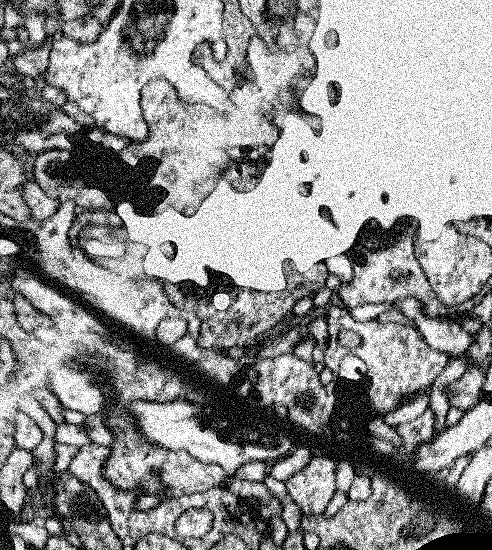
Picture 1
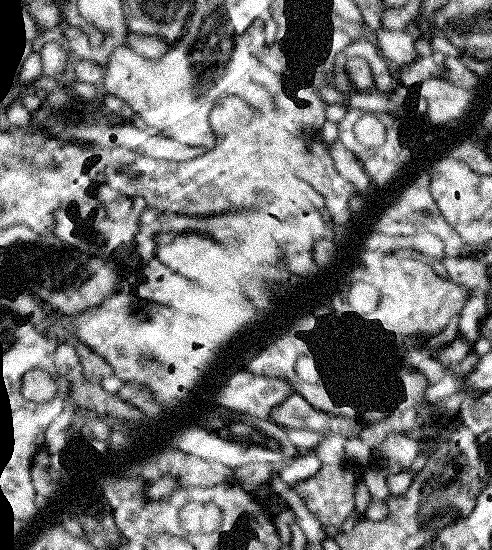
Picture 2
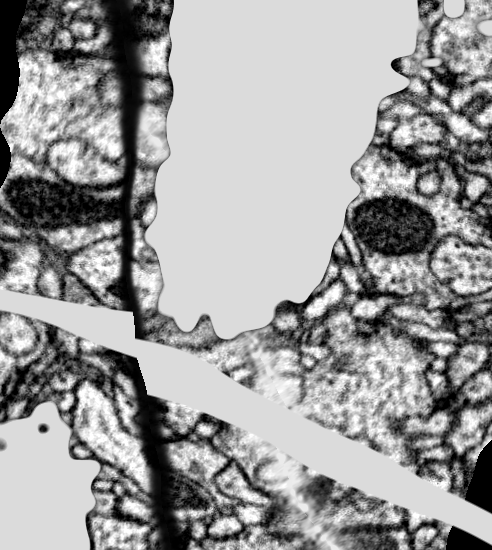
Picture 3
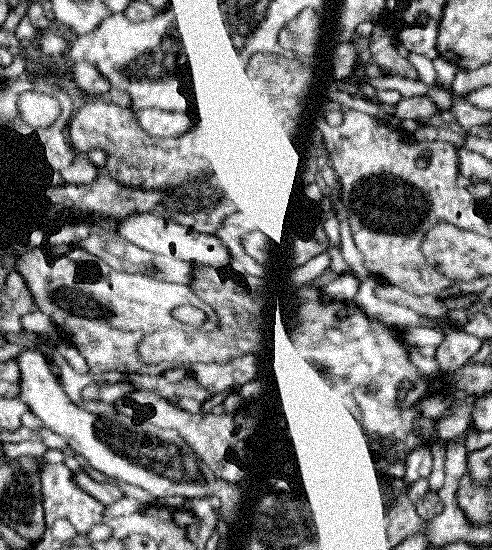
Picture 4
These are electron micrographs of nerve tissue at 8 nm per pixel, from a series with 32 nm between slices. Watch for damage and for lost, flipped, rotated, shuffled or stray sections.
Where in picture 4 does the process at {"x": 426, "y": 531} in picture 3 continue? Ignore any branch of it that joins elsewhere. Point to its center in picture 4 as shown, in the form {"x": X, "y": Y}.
{"x": 420, "y": 489}

